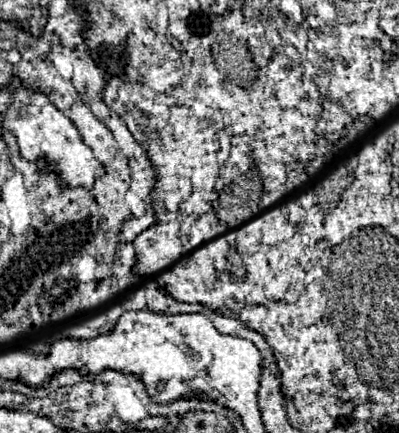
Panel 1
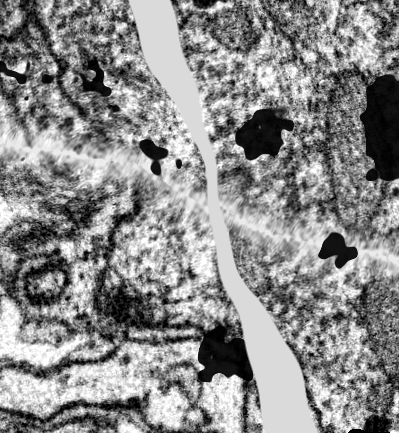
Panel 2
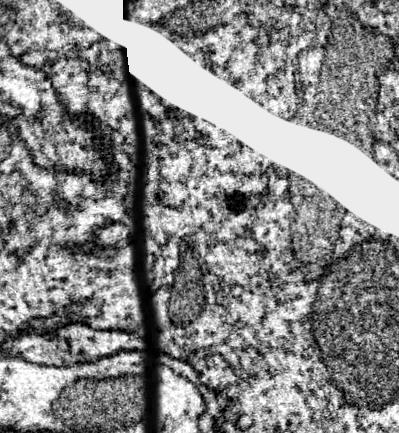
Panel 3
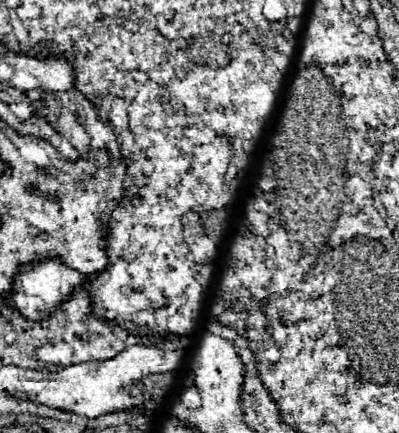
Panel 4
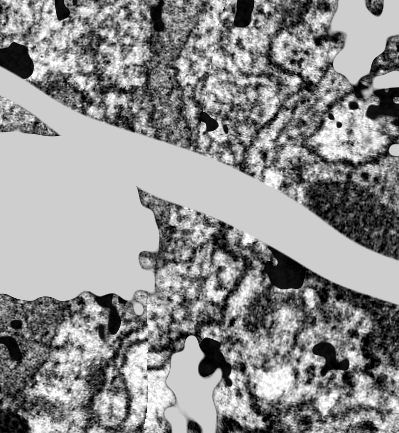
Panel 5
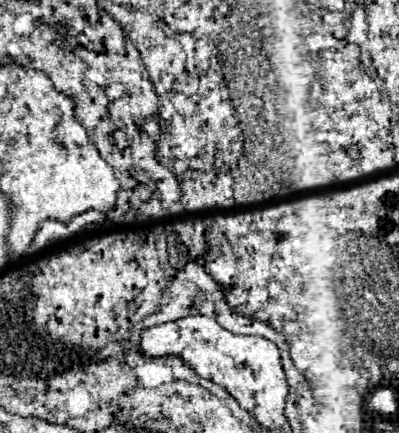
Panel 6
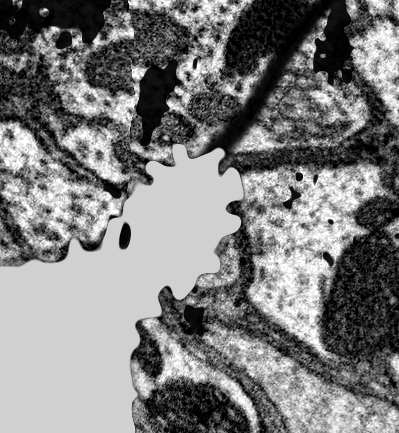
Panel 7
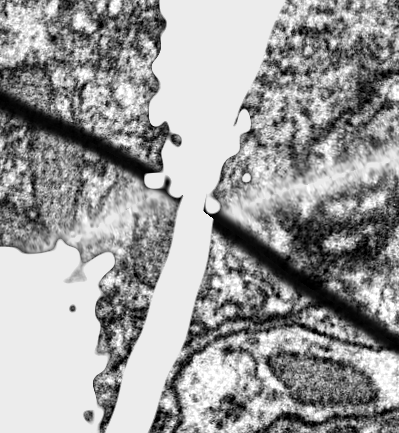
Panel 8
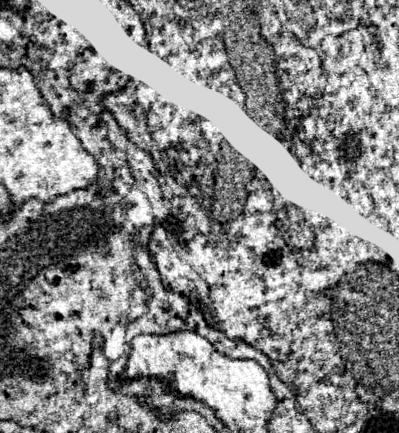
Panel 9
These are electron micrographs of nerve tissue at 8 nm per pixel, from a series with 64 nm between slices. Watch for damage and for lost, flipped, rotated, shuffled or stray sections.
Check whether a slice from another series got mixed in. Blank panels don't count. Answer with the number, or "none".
7

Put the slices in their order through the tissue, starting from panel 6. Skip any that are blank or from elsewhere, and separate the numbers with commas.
6, 9, 5, 1, 2, 4, 8, 3

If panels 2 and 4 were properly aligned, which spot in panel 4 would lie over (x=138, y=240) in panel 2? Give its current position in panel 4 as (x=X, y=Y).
(x=144, y=242)

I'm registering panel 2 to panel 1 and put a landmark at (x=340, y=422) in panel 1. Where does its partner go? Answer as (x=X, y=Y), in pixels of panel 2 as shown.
(x=373, y=426)

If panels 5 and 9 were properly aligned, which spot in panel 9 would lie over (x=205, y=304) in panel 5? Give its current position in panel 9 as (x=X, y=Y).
(x=171, y=278)

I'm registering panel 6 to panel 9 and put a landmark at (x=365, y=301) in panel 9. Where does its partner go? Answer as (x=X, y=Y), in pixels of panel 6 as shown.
(x=363, y=267)

